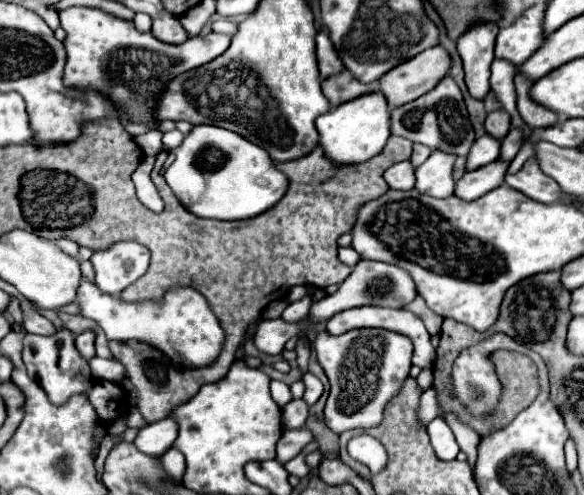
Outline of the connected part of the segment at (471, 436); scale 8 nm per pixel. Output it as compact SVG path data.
M448 415L446 421L448 421L450 429L454 431L460 449L468 455L468 463L470 463L470 467L474 469L474 467L476 467L476 459L478 459L478 443L480 443L480 437L478 437L468 425L460 423L454 415Z

